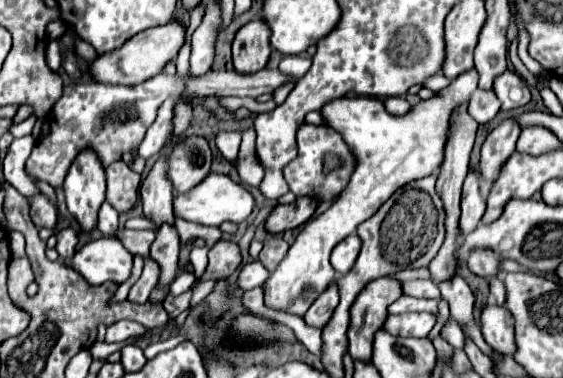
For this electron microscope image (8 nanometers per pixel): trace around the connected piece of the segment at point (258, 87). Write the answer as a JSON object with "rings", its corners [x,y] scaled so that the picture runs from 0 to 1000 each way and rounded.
{"rings":[[[373,185],[366,201],[355,206],[313,206],[281,196],[277,206],[266,206],[263,217],[242,222],[242,228],[195,228],[195,222],[171,222],[171,217],[131,217],[114,233],[114,249],[107,270],[89,296],[89,349],[78,370],[64,376],[57,392],[57,407],[46,429],[50,466],[60,466],[67,476],[82,476],[89,492],[110,492],[114,466],[121,455],[121,439],[135,418],[135,407],[163,386],[174,397],[174,413],[185,439],[195,429],[213,423],[220,402],[231,402],[242,392],[263,333],[274,323],[281,302],[281,280],[295,259],[313,259],[323,243],[334,243],[341,254],[444,254],[455,259],[472,243],[487,243],[497,222],[504,222],[512,206],[497,196],[494,185],[462,185],[451,196],[426,196],[419,185]]]}

